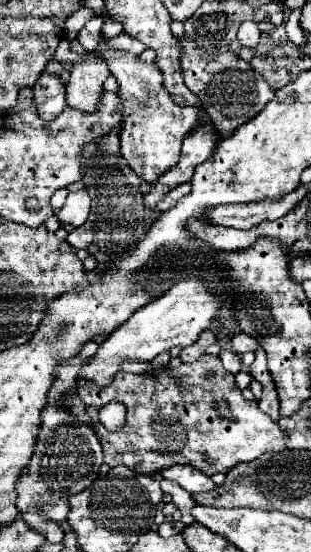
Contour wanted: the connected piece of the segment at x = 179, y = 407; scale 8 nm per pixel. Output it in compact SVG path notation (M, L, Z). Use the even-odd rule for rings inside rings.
M204 354L193 363L182 362L175 370L162 368L145 374L119 372L119 378L111 386L99 388L83 382L77 394L85 404L91 424L97 428L105 462L111 468L125 464L141 474L157 474L173 464L191 464L213 476L231 470L239 462L251 462L265 452L285 450L285 432L259 410L257 402L247 402L241 396L233 374L224 369L219 356ZM217 398L229 402L231 412L237 416L235 422L219 418L213 408ZM111 400L127 406L127 422L119 432L109 432L97 422L97 410Z

